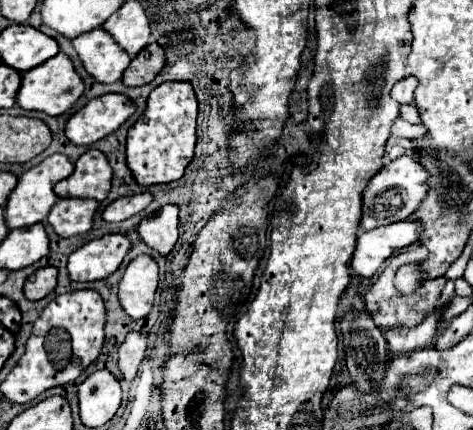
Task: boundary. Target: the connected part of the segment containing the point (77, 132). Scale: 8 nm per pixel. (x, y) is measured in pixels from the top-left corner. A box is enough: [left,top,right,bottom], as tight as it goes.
[65,94,135,146]

